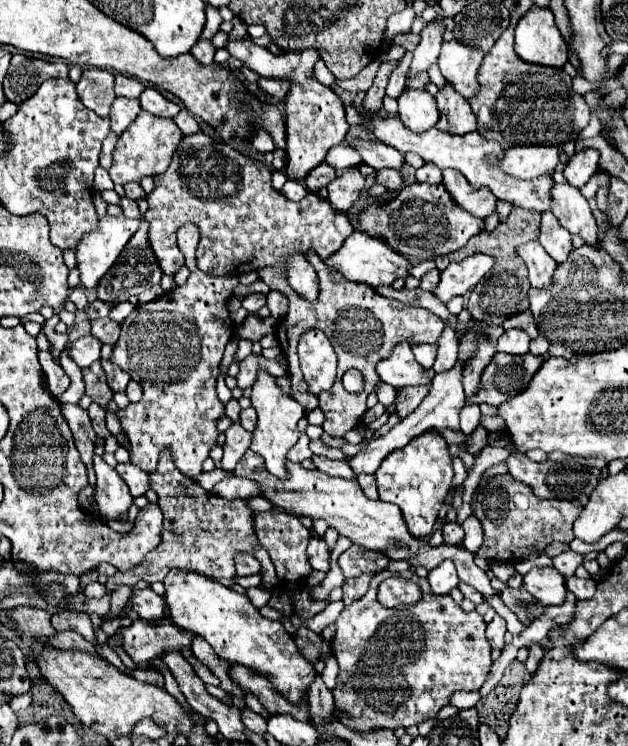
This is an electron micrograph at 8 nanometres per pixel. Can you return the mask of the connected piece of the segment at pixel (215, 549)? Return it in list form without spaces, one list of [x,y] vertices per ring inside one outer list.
[[[166,447],[160,455],[156,473],[150,475],[152,489],[158,495],[158,507],[164,511],[164,527],[160,545],[146,555],[146,559],[134,571],[120,573],[116,571],[108,579],[108,587],[116,585],[134,585],[144,579],[148,583],[162,581],[170,567],[198,571],[212,579],[232,579],[234,571],[234,555],[236,553],[254,553],[258,547],[258,537],[254,531],[254,511],[250,509],[246,499],[224,499],[220,495],[204,491],[194,479],[182,475],[178,471],[174,459],[170,457],[170,447]]]

